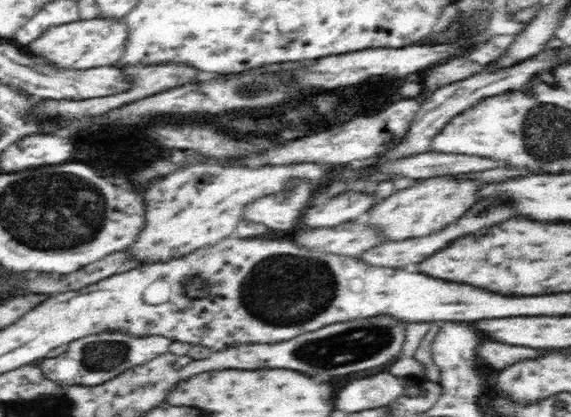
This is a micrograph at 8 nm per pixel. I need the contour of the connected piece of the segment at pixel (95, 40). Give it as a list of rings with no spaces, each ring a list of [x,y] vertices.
[[[124,17],[122,18],[91,18],[89,20],[77,20],[69,24],[61,24],[48,28],[39,38],[29,44],[31,52],[37,56],[43,56],[47,64],[53,64],[58,68],[73,70],[87,70],[97,66],[113,67],[124,53],[125,41],[128,37],[128,28]]]

